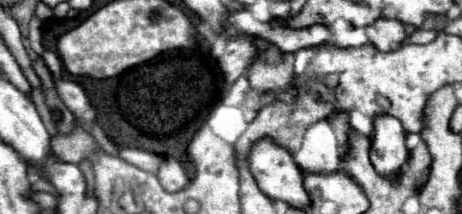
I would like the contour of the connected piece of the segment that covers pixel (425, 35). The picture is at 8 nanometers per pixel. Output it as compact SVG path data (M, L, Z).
M416 29L416 31L408 37L408 41L410 41L410 43L420 43L420 45L426 45L426 43L432 43L436 37L438 37L438 33L436 33L436 31Z

